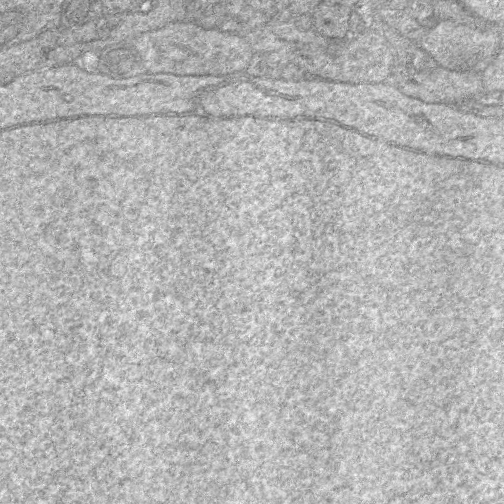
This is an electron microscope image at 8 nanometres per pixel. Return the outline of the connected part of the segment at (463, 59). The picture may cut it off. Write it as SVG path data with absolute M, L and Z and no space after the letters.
M442 20L430 29L418 44L441 67L453 71L481 73L500 51L498 24L486 24L484 28L472 28L452 20Z

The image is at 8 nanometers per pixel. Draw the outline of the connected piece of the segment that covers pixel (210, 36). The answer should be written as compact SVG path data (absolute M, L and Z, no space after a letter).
M192 21L169 24L146 32L132 40L139 53L146 74L173 74L177 76L223 76L246 71L255 52L243 35L204 29Z

